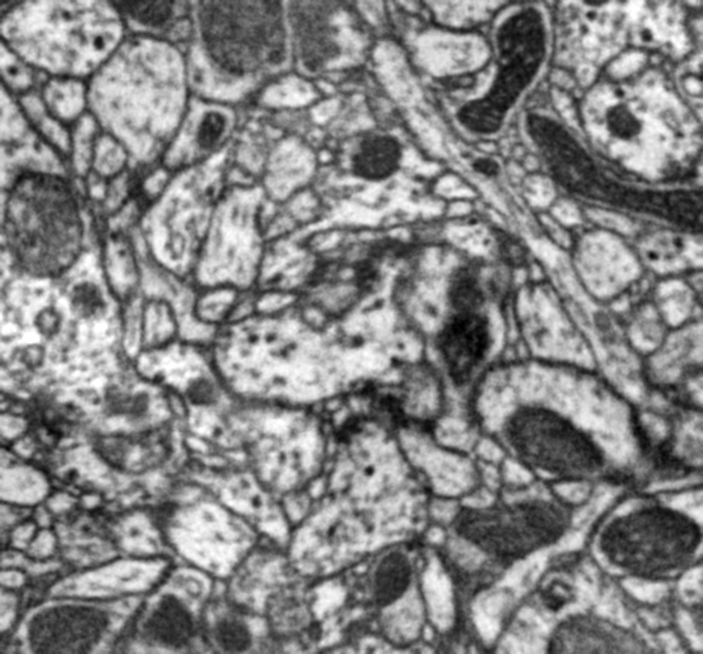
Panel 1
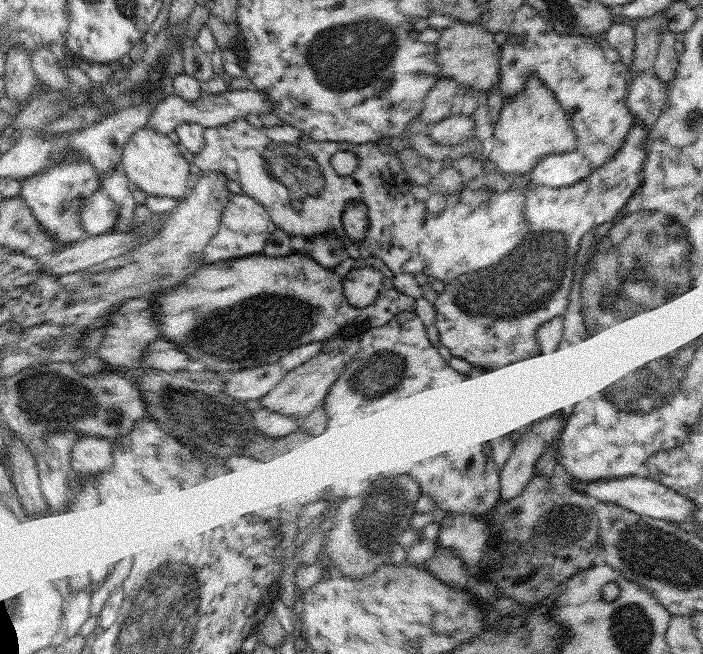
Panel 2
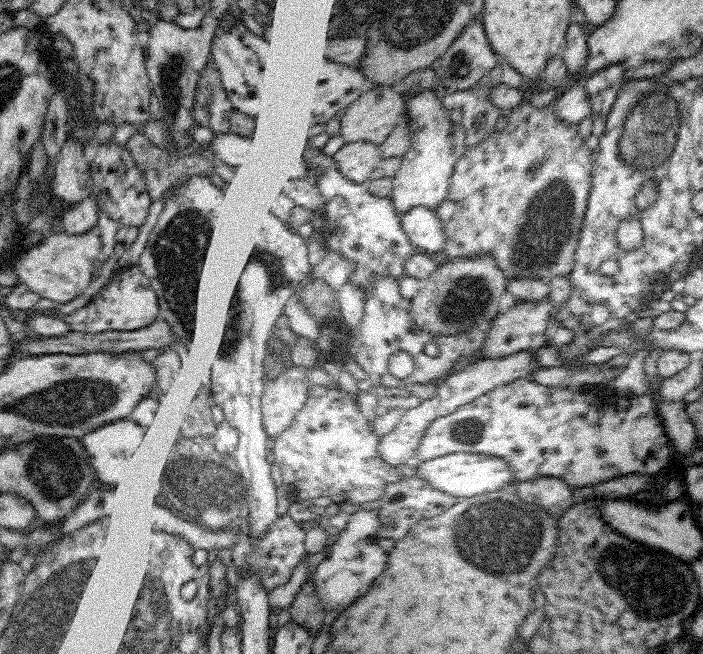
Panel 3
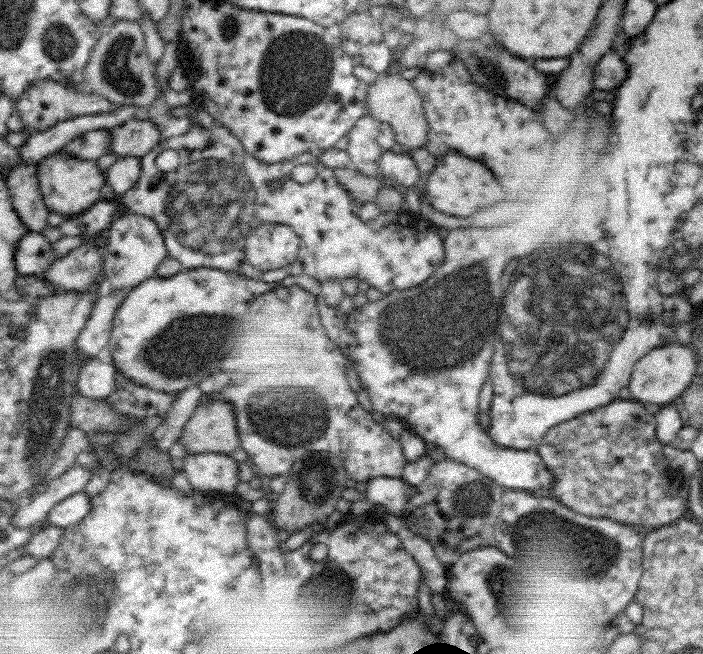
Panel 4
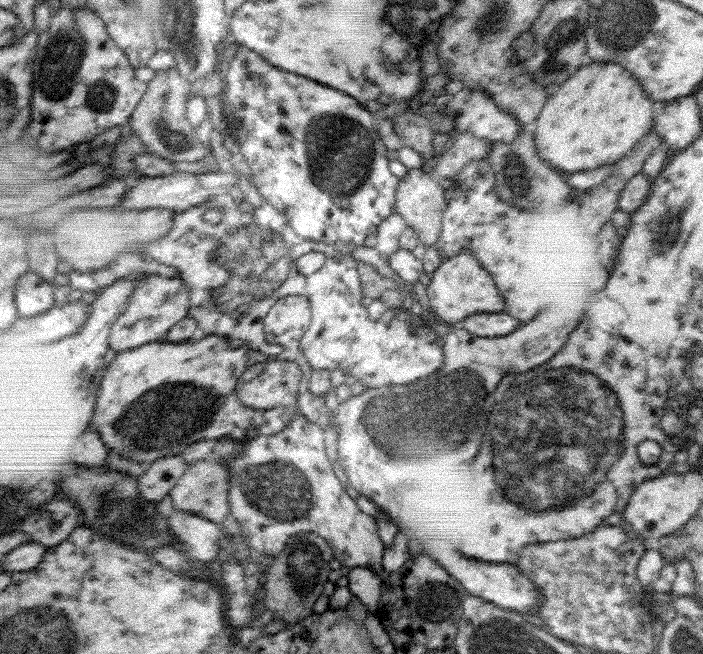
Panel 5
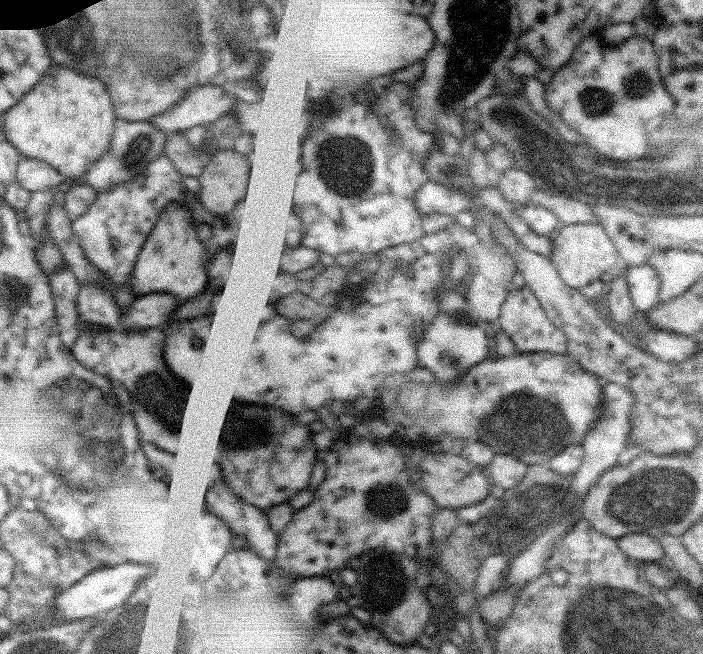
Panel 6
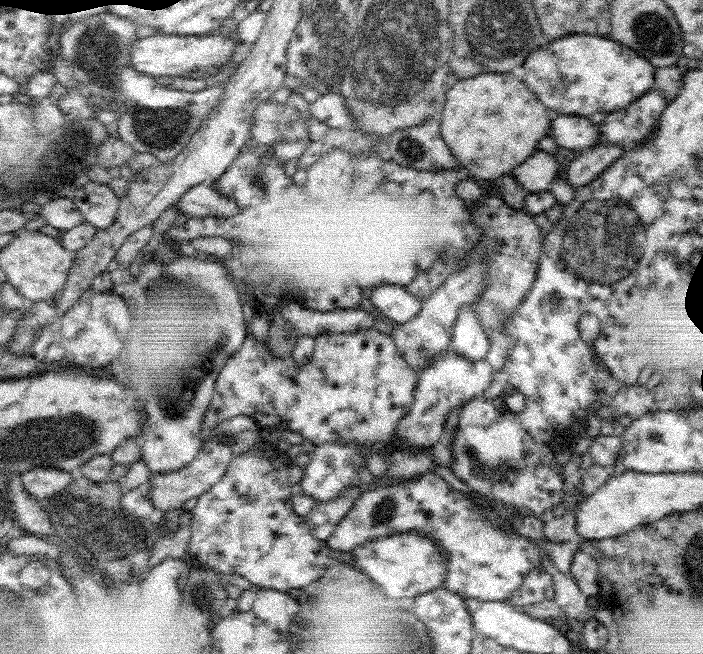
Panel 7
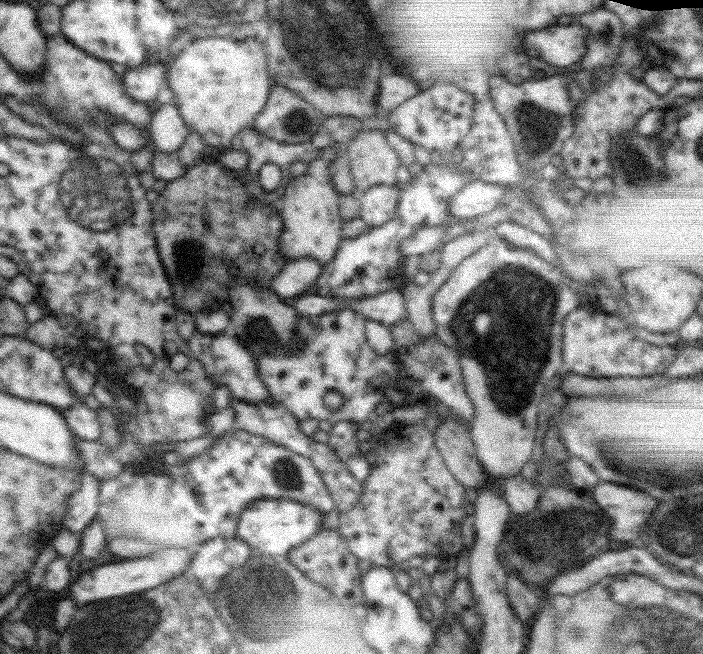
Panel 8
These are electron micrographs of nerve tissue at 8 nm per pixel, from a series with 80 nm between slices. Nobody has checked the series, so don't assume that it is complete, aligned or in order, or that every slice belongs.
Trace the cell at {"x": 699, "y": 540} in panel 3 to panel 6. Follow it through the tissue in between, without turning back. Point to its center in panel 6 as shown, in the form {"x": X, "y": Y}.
{"x": 99, "y": 592}

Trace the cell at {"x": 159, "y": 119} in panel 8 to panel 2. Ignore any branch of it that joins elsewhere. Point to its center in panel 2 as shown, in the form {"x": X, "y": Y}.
{"x": 650, "y": 2}

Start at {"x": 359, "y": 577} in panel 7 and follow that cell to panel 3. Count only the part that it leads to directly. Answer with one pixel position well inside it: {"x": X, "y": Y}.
{"x": 411, "y": 500}

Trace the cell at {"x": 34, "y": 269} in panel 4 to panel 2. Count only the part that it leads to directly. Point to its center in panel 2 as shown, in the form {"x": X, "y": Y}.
{"x": 98, "y": 215}

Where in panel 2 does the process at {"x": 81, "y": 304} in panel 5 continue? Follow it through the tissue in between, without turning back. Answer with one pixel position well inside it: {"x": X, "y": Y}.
{"x": 90, "y": 252}

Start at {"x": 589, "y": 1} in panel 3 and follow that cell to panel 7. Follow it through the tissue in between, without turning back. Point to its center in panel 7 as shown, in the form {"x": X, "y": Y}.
{"x": 572, "y": 134}

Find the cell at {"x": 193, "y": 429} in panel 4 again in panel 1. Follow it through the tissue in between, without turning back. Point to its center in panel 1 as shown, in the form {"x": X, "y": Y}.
{"x": 451, "y": 475}

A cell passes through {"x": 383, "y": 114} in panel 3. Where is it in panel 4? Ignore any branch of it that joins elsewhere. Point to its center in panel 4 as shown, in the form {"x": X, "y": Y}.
{"x": 392, "y": 101}

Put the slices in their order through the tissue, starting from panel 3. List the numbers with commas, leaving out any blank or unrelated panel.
3, 8, 7, 1, 6, 2, 5, 4

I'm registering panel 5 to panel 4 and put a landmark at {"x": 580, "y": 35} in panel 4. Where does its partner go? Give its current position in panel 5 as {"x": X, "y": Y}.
{"x": 624, "y": 150}

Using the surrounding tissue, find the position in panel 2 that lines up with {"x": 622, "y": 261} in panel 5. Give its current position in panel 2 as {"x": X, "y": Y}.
{"x": 690, "y": 79}

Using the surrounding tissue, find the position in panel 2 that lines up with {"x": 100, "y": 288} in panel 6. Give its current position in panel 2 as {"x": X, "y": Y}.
{"x": 603, "y": 127}

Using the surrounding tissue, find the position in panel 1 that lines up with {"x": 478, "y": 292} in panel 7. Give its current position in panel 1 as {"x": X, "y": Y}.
{"x": 150, "y": 291}

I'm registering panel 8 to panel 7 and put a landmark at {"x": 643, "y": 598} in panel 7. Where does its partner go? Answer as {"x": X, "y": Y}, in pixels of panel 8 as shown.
{"x": 15, "y": 534}

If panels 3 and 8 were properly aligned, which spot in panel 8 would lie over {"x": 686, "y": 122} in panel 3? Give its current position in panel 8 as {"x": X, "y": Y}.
{"x": 57, "y": 189}

